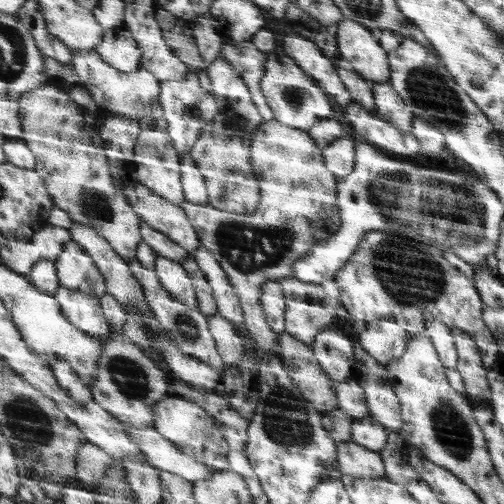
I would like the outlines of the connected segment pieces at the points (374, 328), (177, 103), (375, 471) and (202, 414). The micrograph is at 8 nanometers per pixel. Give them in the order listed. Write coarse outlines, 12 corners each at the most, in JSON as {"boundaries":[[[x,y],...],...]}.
{"boundaries":[[[393,320],[364,323],[357,341],[386,366],[410,334]],[[190,71],[164,82],[164,114],[180,152],[192,152],[220,114]],[[360,443],[338,444],[339,471],[384,478],[383,457]],[[172,394],[157,429],[187,455],[230,470],[231,443],[204,407]]]}

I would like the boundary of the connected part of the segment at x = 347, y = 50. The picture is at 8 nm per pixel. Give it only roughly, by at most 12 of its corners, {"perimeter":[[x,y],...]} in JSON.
{"perimeter":[[347,18],[339,56],[368,82],[388,83],[391,67],[377,34]]}

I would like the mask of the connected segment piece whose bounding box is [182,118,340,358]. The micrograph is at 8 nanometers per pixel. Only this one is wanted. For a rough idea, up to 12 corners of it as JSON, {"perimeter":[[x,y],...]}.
{"perimeter":[[304,130],[252,136],[256,214],[182,206],[281,358],[262,286],[340,229],[336,178]]}

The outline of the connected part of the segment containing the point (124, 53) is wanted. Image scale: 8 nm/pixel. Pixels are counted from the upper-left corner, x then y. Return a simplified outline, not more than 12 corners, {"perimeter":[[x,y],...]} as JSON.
{"perimeter":[[126,24],[108,29],[96,49],[124,72],[143,66],[144,51]]}

